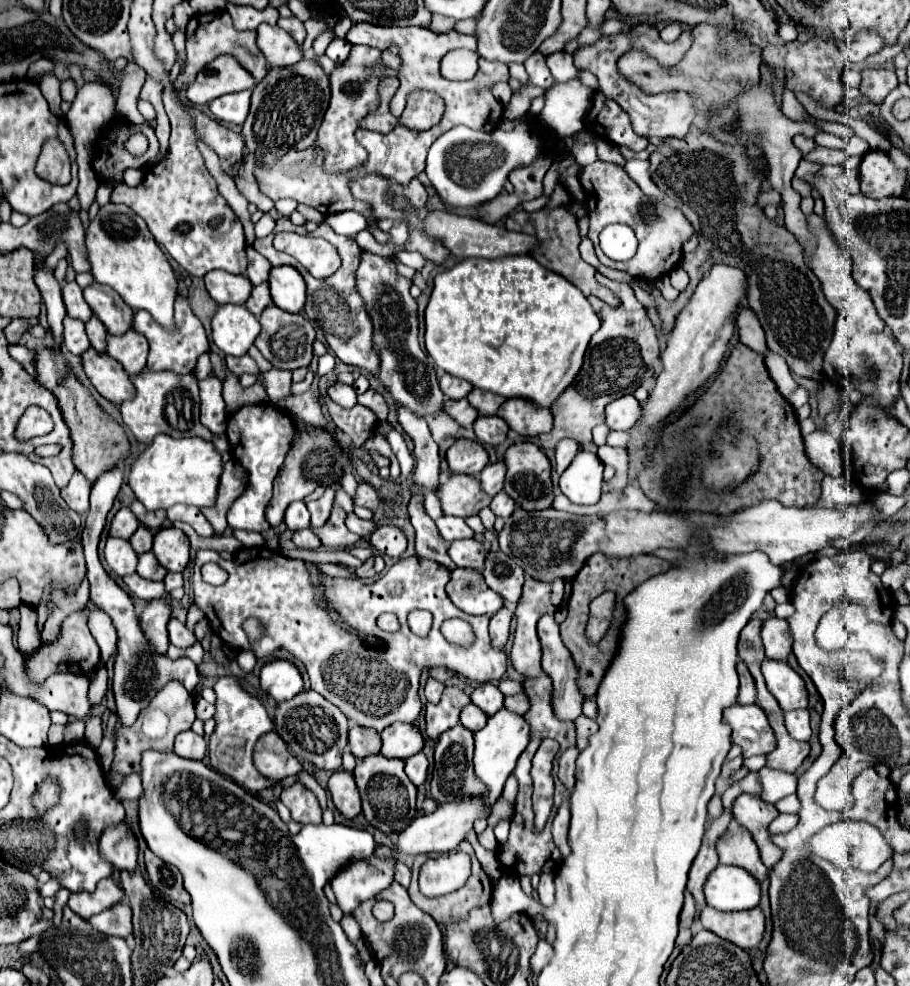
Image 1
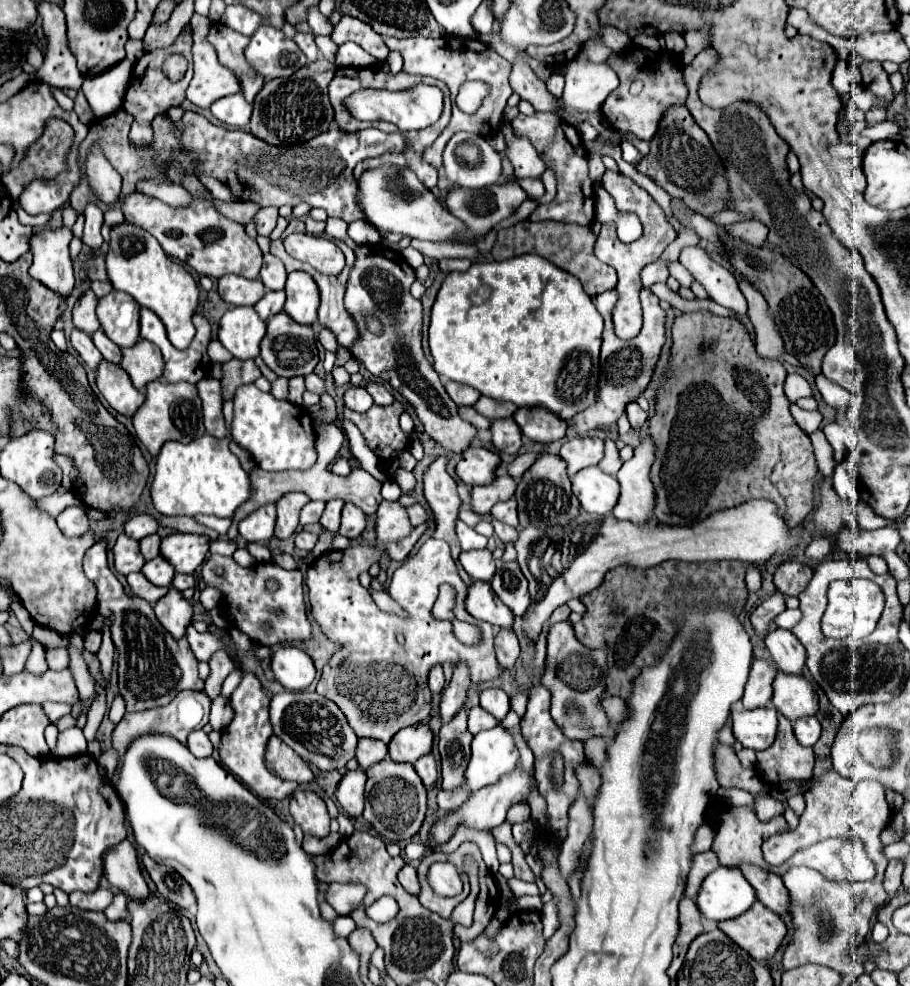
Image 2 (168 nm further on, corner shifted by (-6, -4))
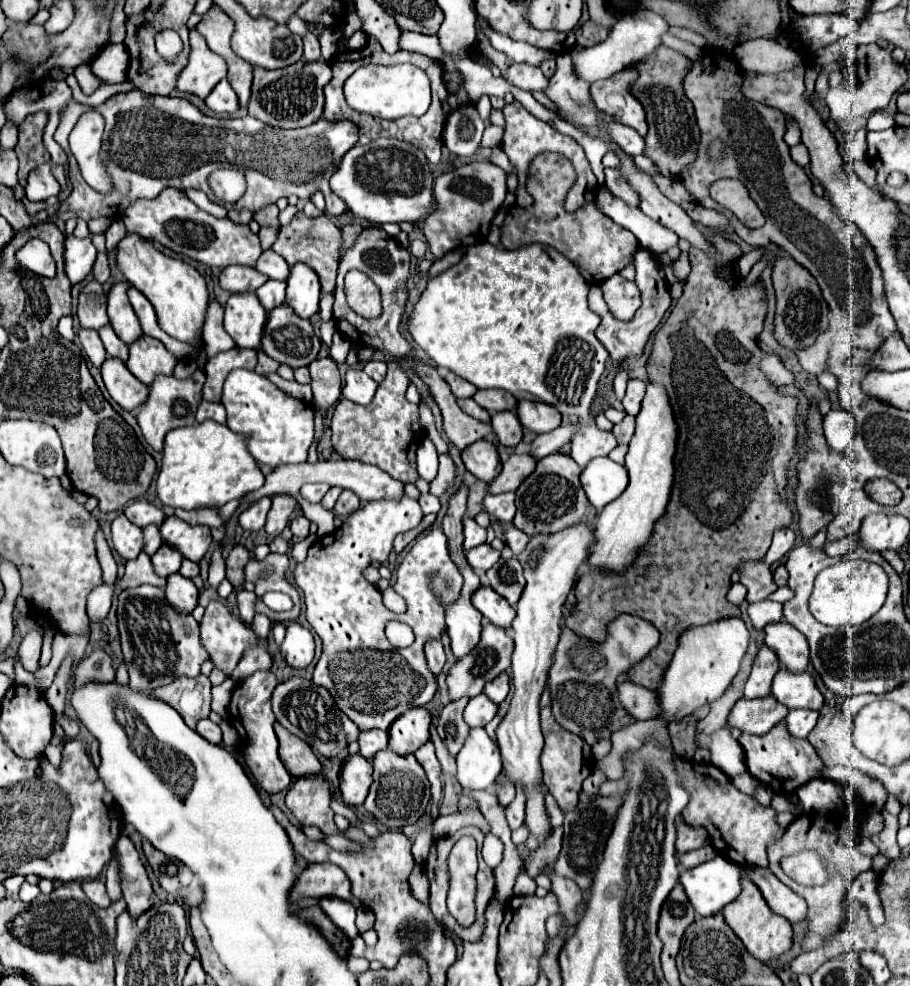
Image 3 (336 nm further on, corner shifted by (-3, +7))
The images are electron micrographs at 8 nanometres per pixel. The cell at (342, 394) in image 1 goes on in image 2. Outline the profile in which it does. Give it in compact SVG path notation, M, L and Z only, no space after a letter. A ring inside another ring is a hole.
M350 385L350 387L346 389L346 393L344 393L344 403L346 403L348 409L358 411L358 413L364 413L364 411L368 411L368 409L374 405L370 393L368 393L364 387L354 387L354 385Z

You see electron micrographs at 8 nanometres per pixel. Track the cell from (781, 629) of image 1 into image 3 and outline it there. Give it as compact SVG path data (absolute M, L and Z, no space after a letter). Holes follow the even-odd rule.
M773 622L765 626L765 644L775 650L779 662L791 672L805 672L809 664L807 638L789 622Z

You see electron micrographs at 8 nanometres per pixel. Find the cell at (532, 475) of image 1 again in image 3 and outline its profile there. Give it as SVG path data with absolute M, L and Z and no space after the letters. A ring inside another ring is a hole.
M553 454L545 456L537 462L535 472L523 480L523 484L517 488L517 514L513 518L513 524L523 530L527 536L537 534L555 534L567 526L585 522L587 526L593 526L595 508L587 502L587 496L579 482L581 468L577 462L567 454Z

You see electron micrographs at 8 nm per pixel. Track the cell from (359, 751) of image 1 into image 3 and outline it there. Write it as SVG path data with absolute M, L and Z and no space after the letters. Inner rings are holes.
M385 730L361 732L361 738L359 738L361 756L365 756L367 760L371 760L379 750L385 750L387 744L389 744L389 732L385 732Z

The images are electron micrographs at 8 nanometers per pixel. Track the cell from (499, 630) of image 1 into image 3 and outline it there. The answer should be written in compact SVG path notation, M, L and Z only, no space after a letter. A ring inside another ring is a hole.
M485 622L479 644L467 656L457 660L447 674L447 686L449 686L451 702L455 702L463 696L473 698L473 696L481 694L487 682L491 682L493 678L497 678L501 672L505 672L511 666L511 654L513 654L513 638L505 630L501 630L499 626Z

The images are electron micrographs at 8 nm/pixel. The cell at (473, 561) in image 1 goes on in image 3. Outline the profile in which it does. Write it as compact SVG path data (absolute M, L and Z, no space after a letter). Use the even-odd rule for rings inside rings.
M481 544L481 546L473 548L473 550L469 550L465 556L467 556L469 564L473 566L473 570L487 572L501 558L501 552L495 550L491 544Z

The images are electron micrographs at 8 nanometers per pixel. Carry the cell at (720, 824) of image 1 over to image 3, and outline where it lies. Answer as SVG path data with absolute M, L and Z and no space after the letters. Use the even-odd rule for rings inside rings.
M709 844L709 846L705 846L705 848L691 850L691 852L683 854L683 856L679 858L679 862L681 862L681 866L683 866L683 868L695 868L695 866L699 866L699 864L703 864L703 862L711 860L715 854L717 854L717 852L715 852L715 848Z

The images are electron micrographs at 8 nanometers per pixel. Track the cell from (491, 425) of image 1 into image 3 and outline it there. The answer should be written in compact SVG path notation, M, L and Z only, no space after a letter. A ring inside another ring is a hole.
M497 412L491 416L491 426L495 434L499 436L499 442L503 446L517 446L523 438L521 422L513 412Z

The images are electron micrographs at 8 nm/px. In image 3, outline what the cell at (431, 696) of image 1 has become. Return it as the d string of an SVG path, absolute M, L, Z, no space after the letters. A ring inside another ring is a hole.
M427 640L425 642L425 656L427 656L429 670L433 674L439 674L443 664L445 664L445 652L443 652L443 646L441 646L441 640Z

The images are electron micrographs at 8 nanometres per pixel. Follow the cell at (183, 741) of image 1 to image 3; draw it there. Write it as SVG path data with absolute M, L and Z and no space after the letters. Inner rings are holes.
M205 718L205 720L201 720L201 722L197 724L197 732L199 732L203 738L207 738L209 742L213 742L213 744L221 744L221 738L223 738L221 728L219 728L219 724L211 722L209 718Z

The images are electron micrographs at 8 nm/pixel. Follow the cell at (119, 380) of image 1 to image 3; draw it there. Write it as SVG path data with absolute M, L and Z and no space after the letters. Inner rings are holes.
M117 358L105 360L105 366L101 366L101 376L111 398L127 412L141 408L149 396L149 388L129 372L125 362L117 362Z

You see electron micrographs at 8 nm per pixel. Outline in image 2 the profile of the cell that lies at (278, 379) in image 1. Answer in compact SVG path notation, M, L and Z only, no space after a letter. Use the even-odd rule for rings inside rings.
M302 377L290 379L288 401L290 401L292 405L300 405L300 407L302 407L302 393L304 393L304 379L302 379Z

